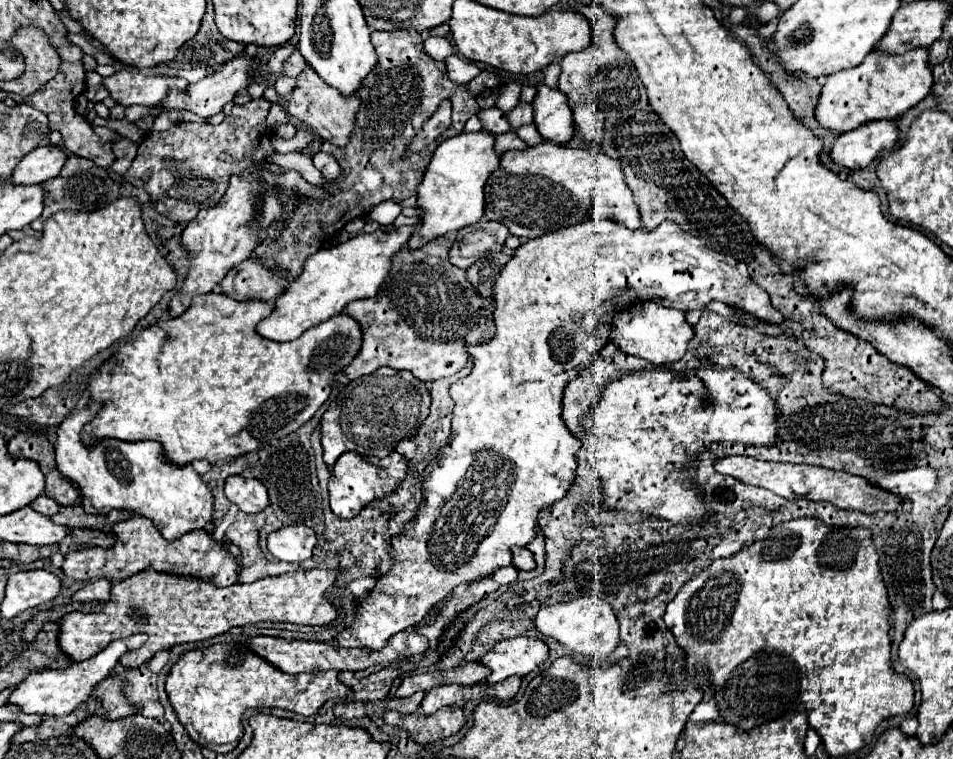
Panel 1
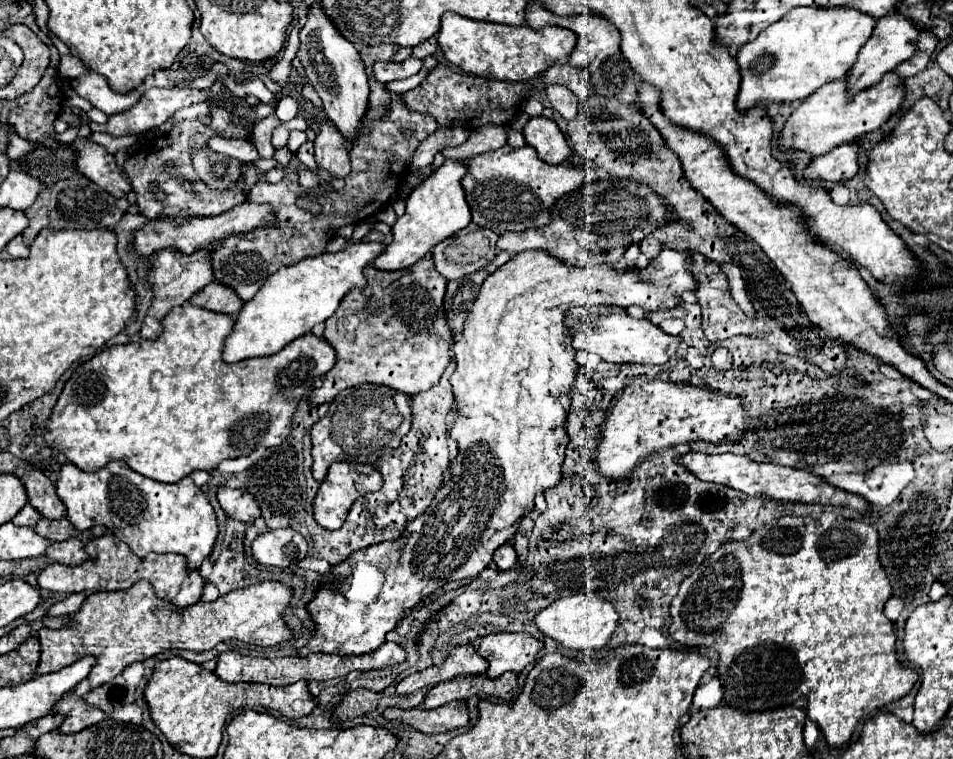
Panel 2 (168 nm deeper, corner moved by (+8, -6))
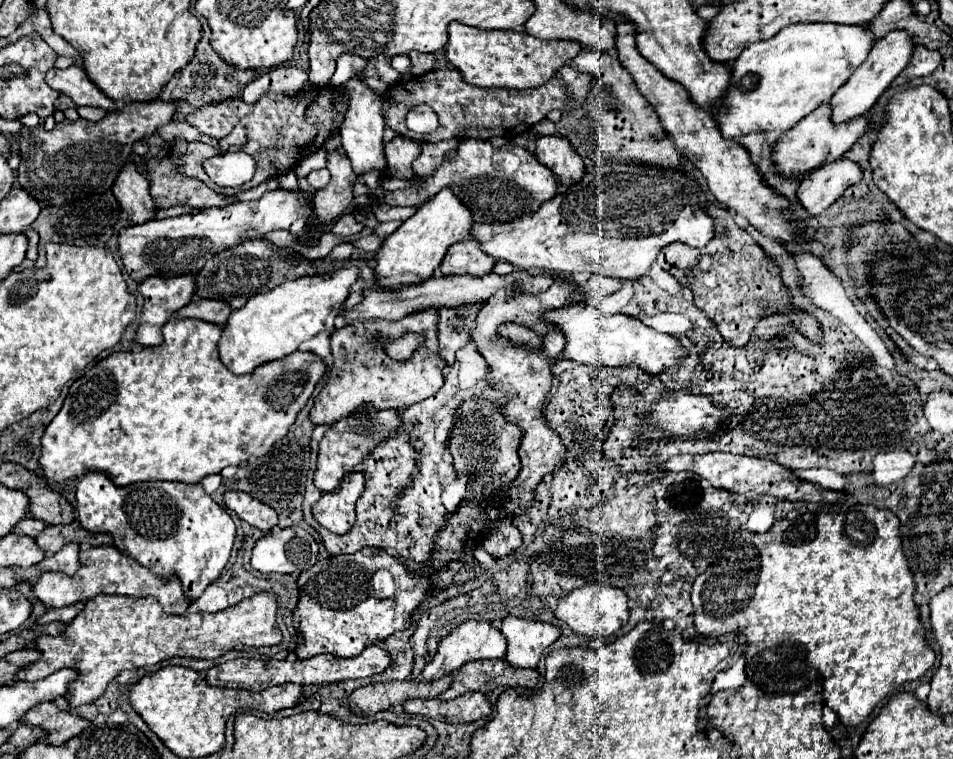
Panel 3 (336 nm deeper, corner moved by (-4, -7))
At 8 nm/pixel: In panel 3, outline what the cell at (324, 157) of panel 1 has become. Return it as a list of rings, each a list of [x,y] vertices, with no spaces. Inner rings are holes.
[[[324,168],[324,170],[312,170],[310,174],[308,174],[308,182],[316,188],[316,190],[320,190],[320,188],[324,188],[326,184],[328,184],[328,180],[330,180],[330,172]]]

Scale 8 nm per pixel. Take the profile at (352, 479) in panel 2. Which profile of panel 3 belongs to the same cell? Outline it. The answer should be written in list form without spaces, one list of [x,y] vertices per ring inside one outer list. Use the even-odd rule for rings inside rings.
[[[350,472],[334,492],[322,494],[312,506],[314,518],[334,534],[346,534],[356,524],[356,500],[366,486],[364,472]]]

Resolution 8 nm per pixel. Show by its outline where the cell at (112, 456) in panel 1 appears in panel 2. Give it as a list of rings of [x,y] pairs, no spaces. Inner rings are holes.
[[[112,461],[96,473],[84,473],[72,463],[66,463],[60,469],[56,493],[66,505],[66,517],[78,531],[104,525],[128,543],[140,559],[148,553],[178,553],[186,559],[188,569],[200,569],[202,561],[212,555],[218,539],[216,513],[190,477],[164,485],[130,471],[130,467],[120,461]]]

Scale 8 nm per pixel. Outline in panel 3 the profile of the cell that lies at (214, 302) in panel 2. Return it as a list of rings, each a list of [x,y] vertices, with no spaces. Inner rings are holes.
[[[198,296],[178,312],[180,318],[196,318],[196,320],[204,320],[220,326],[226,324],[230,314],[232,314],[232,308],[230,304],[224,304],[224,300],[200,300]]]

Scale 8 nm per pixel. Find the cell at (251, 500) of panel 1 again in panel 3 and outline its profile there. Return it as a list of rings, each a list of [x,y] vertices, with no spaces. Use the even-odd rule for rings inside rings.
[[[230,490],[230,492],[226,492],[226,494],[224,494],[224,504],[226,504],[232,512],[236,512],[240,520],[244,520],[244,522],[248,522],[250,526],[260,528],[260,530],[264,530],[264,532],[268,532],[268,530],[270,530],[272,526],[276,526],[276,522],[278,522],[276,512],[274,512],[270,506],[258,502],[256,498],[252,498],[252,496],[246,494],[246,492],[240,492],[240,490]]]

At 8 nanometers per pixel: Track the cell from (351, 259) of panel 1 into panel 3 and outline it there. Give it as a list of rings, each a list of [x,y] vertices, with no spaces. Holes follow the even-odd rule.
[[[352,264],[348,268],[324,274],[286,280],[270,292],[248,298],[248,302],[240,310],[234,310],[230,314],[224,326],[224,334],[218,344],[220,360],[234,374],[248,374],[264,362],[272,362],[292,354],[294,350],[298,350],[300,342],[310,340],[324,330],[332,330],[334,320],[340,314],[344,300],[348,298],[350,286],[358,280],[358,274],[358,268]]]

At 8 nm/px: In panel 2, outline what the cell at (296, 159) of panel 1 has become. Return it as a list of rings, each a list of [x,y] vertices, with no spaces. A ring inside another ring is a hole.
[[[212,136],[208,146],[215,152],[222,153],[241,162],[254,163],[260,158],[257,148],[251,139],[223,138]]]

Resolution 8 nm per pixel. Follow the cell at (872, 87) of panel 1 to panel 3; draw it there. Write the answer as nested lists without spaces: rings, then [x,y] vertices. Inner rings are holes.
[[[820,104],[820,108],[816,108],[804,120],[800,120],[800,124],[796,124],[792,130],[784,132],[778,138],[772,160],[778,166],[780,174],[784,174],[784,176],[806,174],[806,172],[812,172],[826,162],[834,162],[834,160],[842,158],[870,128],[872,128],[872,124],[870,124],[868,114],[852,118],[844,124],[834,124],[830,104]]]

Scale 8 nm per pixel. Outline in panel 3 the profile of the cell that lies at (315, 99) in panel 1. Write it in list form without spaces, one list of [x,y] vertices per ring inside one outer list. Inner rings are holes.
[[[332,150],[328,152],[328,166],[332,174],[326,188],[318,190],[314,196],[314,220],[310,224],[322,222],[330,224],[334,218],[342,216],[352,206],[352,186],[358,180],[356,172],[346,154]]]

